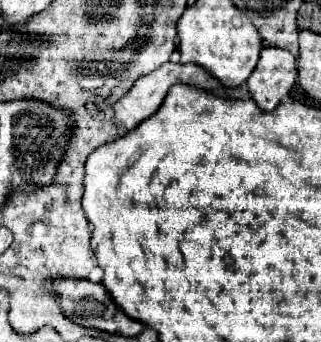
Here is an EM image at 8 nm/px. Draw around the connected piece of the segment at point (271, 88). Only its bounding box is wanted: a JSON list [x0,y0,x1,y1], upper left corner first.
[247,47,295,111]

